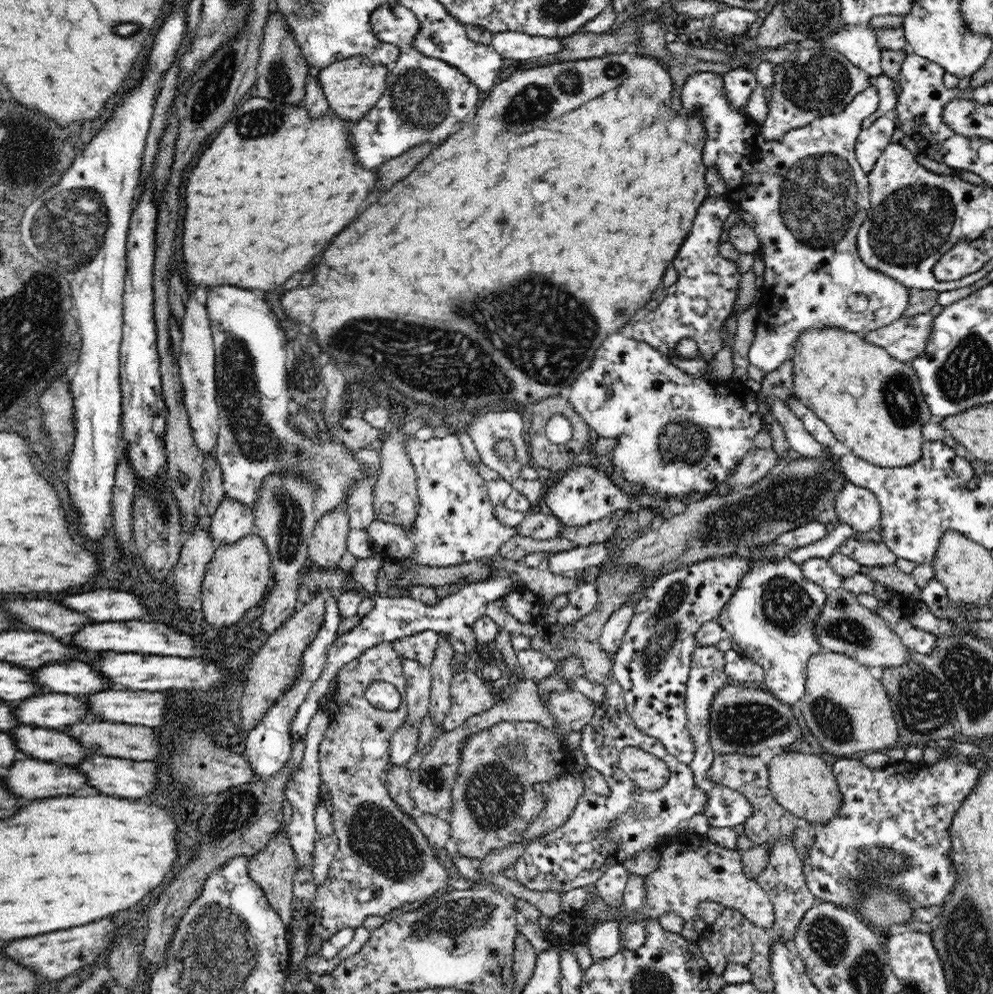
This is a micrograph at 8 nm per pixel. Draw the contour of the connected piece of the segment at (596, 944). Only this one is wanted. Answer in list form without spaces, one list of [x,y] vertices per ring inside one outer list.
[[[606,920],[598,924],[589,934],[587,945],[594,963],[600,959],[610,958],[624,948],[620,942],[622,940],[620,932],[621,927],[618,926],[618,921]]]

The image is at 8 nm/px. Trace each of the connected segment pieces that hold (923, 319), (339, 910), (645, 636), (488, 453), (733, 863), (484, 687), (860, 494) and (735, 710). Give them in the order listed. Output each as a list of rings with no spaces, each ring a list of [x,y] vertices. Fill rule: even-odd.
[[[930,313],[918,314],[910,318],[901,317],[888,326],[882,326],[872,332],[858,332],[858,334],[867,342],[884,348],[890,357],[900,362],[908,362],[925,352],[934,318]]]
[[[382,642],[368,648],[366,652],[362,652],[358,658],[350,660],[348,664],[345,664],[342,670],[338,671],[337,674],[337,688],[334,694],[328,696],[331,700],[338,704],[338,710],[336,714],[332,714],[332,722],[328,726],[328,732],[324,735],[322,742],[319,746],[319,768],[321,773],[321,778],[323,781],[324,793],[328,801],[329,809],[332,815],[332,823],[334,826],[334,831],[336,831],[336,837],[338,838],[338,850],[334,853],[330,868],[328,870],[328,878],[317,886],[315,900],[311,903],[311,906],[304,911],[305,920],[307,921],[307,928],[311,934],[318,935],[322,938],[323,941],[328,940],[333,934],[336,934],[339,929],[352,928],[356,929],[358,926],[362,926],[362,922],[367,916],[385,916],[386,914],[393,915],[401,911],[401,908],[407,904],[412,904],[416,902],[423,902],[427,897],[437,896],[439,893],[445,892],[447,889],[451,889],[450,876],[446,871],[446,868],[440,863],[439,857],[434,854],[434,849],[428,843],[428,840],[425,838],[425,835],[418,829],[418,826],[415,824],[415,820],[411,820],[402,808],[397,806],[397,803],[390,797],[389,791],[385,782],[383,782],[384,773],[388,770],[388,765],[390,764],[390,739],[394,734],[394,731],[404,723],[404,720],[407,716],[408,707],[406,704],[405,690],[406,690],[406,681],[403,673],[403,666],[400,663],[399,655],[394,651],[394,645],[392,642]],[[374,681],[384,681],[393,684],[398,692],[402,695],[401,705],[393,711],[380,710],[378,707],[372,706],[370,701],[365,697],[365,690],[374,682]]]
[[[823,521],[807,522],[797,529],[782,533],[776,540],[765,547],[760,547],[762,553],[748,556],[729,556],[712,558],[682,567],[665,575],[660,575],[650,588],[646,588],[644,596],[633,604],[634,616],[630,620],[628,630],[622,638],[622,644],[613,659],[612,677],[622,687],[625,700],[625,709],[639,732],[658,739],[665,749],[672,754],[681,764],[690,765],[693,762],[694,741],[688,731],[688,717],[686,716],[685,700],[687,699],[687,682],[690,674],[690,658],[696,647],[697,630],[706,621],[717,618],[724,605],[734,594],[738,583],[745,574],[757,563],[766,560],[782,560],[788,558],[790,549],[800,548],[808,543],[822,540],[826,536],[826,524]]]
[[[497,410],[496,412],[486,412],[486,414],[478,414],[474,418],[470,416],[470,423],[463,429],[472,438],[481,462],[488,468],[498,472],[499,478],[504,479],[506,482],[512,482],[518,478],[518,472],[528,465],[531,461],[531,456],[528,451],[526,439],[524,439],[525,428],[528,420],[528,410]],[[497,440],[510,440],[516,449],[516,456],[514,458],[502,458],[495,453],[494,445]]]
[[[692,835],[671,839],[663,846],[660,851],[660,866],[644,876],[647,896],[641,912],[645,917],[659,919],[665,914],[675,912],[683,918],[679,935],[690,942],[700,940],[700,934],[694,930],[694,922],[699,919],[698,905],[705,901],[713,901],[727,910],[740,911],[754,926],[772,926],[774,905],[757,881],[744,874],[740,849],[728,849],[710,842],[706,836]]]
[[[472,668],[457,670],[450,684],[450,710],[443,720],[446,731],[454,730],[470,716],[486,712],[494,704],[492,683],[479,678]]]
[[[847,482],[836,494],[834,507],[837,518],[846,524],[848,531],[862,533],[880,527],[880,501],[868,489]]]
[[[726,685],[714,694],[708,728],[710,746],[716,756],[738,754],[758,757],[766,748],[784,749],[802,737],[802,726],[788,704],[779,701],[766,688],[749,689],[743,685]]]

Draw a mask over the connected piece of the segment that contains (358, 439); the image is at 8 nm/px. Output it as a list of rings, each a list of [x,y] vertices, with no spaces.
[[[348,415],[342,419],[339,429],[336,430],[334,437],[342,442],[350,451],[361,451],[374,440],[384,437],[383,430],[372,427],[364,421],[360,415]]]

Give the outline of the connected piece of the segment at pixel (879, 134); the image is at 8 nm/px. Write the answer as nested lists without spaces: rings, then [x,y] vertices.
[[[891,114],[877,118],[868,128],[859,132],[855,153],[860,166],[868,174],[874,168],[882,151],[898,136],[899,129]]]

